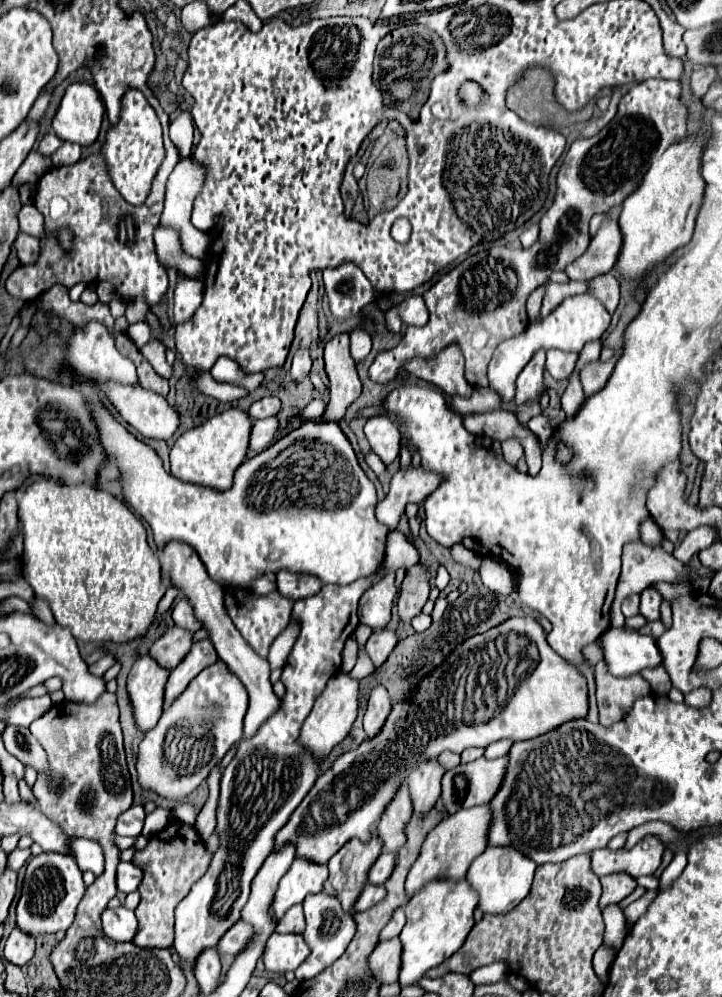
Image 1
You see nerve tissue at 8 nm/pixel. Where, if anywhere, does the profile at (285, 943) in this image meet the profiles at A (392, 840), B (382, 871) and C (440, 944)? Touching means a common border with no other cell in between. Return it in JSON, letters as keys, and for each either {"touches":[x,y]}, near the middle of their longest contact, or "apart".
{"A":"apart","B":"apart","C":"apart"}

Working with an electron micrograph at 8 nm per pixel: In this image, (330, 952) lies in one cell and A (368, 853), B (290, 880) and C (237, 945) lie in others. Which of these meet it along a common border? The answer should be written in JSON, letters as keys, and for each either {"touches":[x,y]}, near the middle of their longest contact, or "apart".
{"A":{"touches":[337,900]},"B":{"touches":[311,894]},"C":"apart"}

